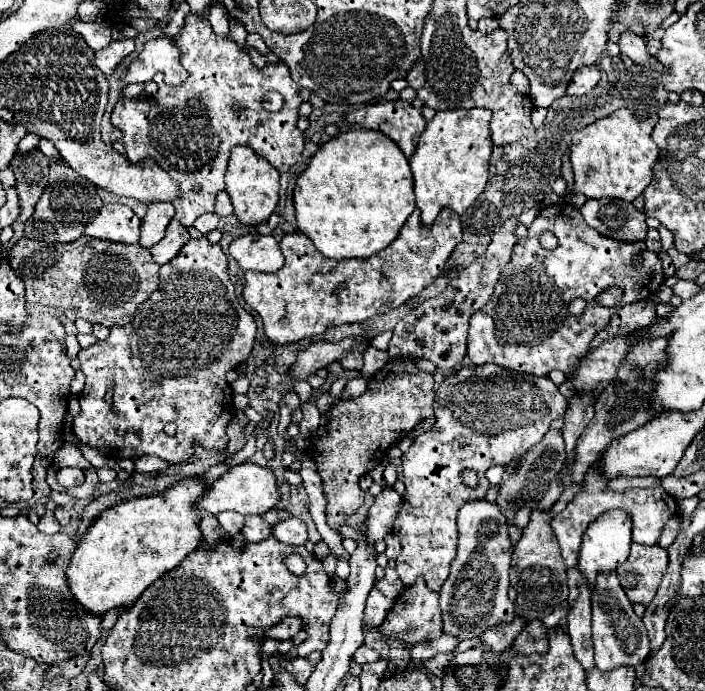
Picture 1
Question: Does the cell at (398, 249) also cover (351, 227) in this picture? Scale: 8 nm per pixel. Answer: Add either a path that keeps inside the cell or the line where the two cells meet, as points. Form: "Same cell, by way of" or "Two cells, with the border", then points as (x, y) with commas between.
Two cells, with the border (295, 230), (301, 231), (311, 240), (313, 246), (327, 258), (365, 259), (387, 248), (397, 238), (402, 228)

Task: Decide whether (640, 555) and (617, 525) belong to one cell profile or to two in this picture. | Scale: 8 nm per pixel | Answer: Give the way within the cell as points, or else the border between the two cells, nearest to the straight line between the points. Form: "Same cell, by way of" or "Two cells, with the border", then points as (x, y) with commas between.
Two cells, with the border (615, 570), (617, 569), (617, 566), (619, 564), (625, 562), (625, 560), (627, 560), (627, 558), (629, 557), (632, 542)

